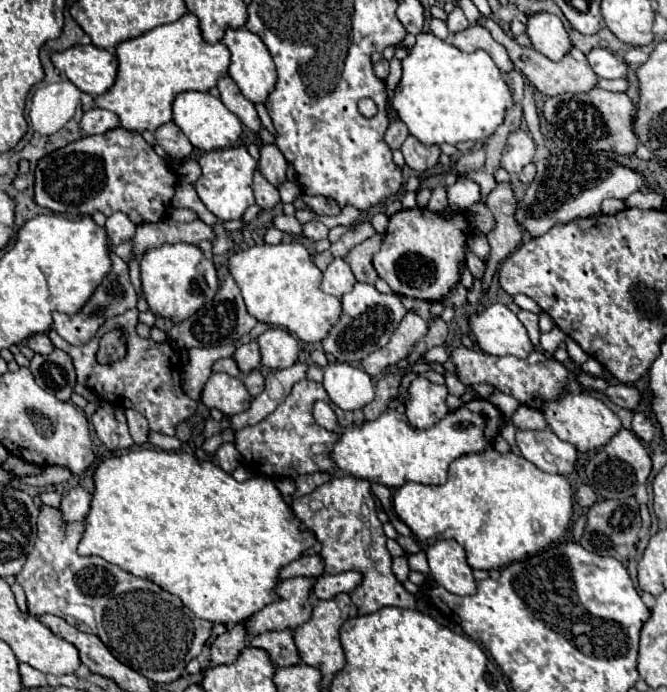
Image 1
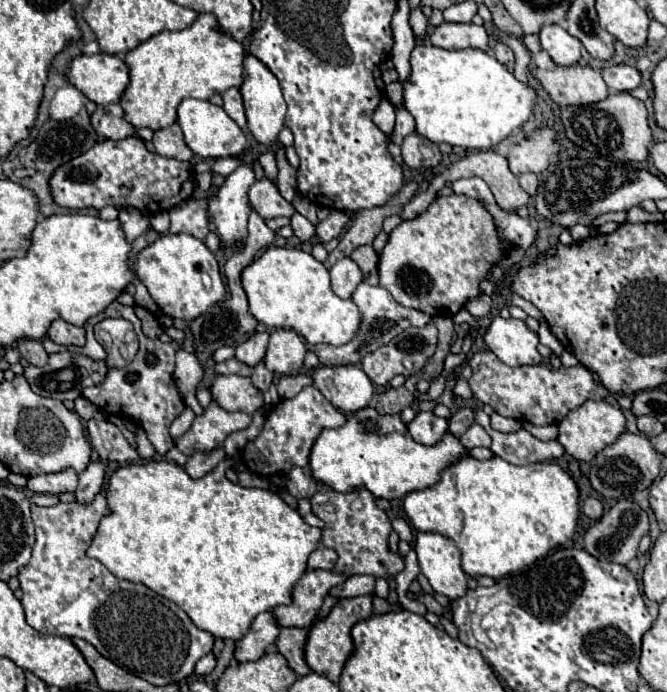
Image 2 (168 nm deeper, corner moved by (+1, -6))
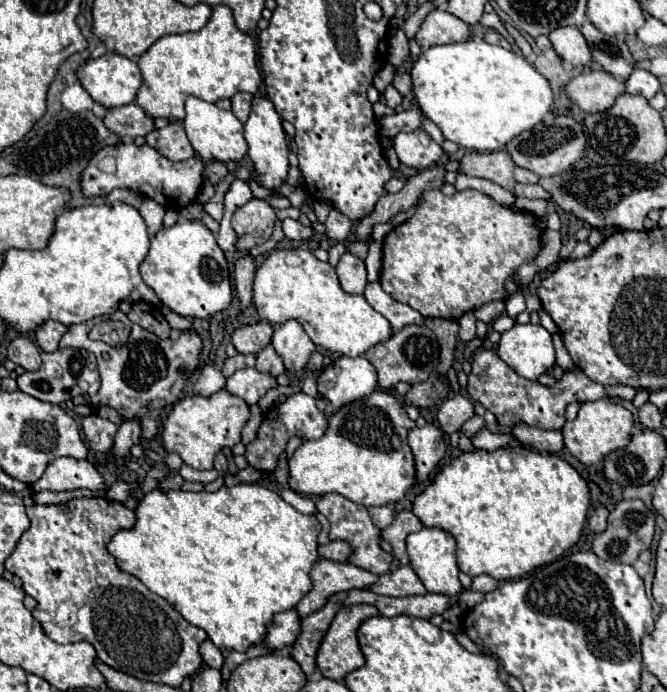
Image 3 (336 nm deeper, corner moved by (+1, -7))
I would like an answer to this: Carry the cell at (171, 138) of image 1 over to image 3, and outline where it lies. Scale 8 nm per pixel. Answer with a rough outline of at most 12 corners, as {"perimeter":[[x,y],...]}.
{"perimeter":[[171,122],[145,136],[172,162],[195,154],[183,126]]}

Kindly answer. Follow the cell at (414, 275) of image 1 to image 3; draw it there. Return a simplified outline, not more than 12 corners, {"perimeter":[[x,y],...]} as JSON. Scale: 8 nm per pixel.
{"perimeter":[[477,190],[419,196],[381,286],[459,320],[541,252],[539,218]]}

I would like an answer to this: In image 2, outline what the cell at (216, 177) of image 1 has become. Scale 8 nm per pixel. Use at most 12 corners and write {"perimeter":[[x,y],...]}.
{"perimeter":[[241,163],[209,197],[223,245],[247,235],[253,169]]}

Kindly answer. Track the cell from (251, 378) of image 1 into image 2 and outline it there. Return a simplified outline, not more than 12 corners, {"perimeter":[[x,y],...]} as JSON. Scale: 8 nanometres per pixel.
{"perimeter":[[259,363],[251,381],[259,391],[269,391],[273,373]]}

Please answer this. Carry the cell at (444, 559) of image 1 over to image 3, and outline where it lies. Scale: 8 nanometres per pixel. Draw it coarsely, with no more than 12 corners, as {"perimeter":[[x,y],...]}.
{"perimeter":[[441,528],[409,534],[411,568],[429,592],[457,596],[455,538]]}

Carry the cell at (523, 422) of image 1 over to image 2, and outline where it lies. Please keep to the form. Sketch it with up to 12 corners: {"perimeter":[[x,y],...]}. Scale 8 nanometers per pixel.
{"perimeter":[[523,423],[541,441],[557,437],[557,425]]}

